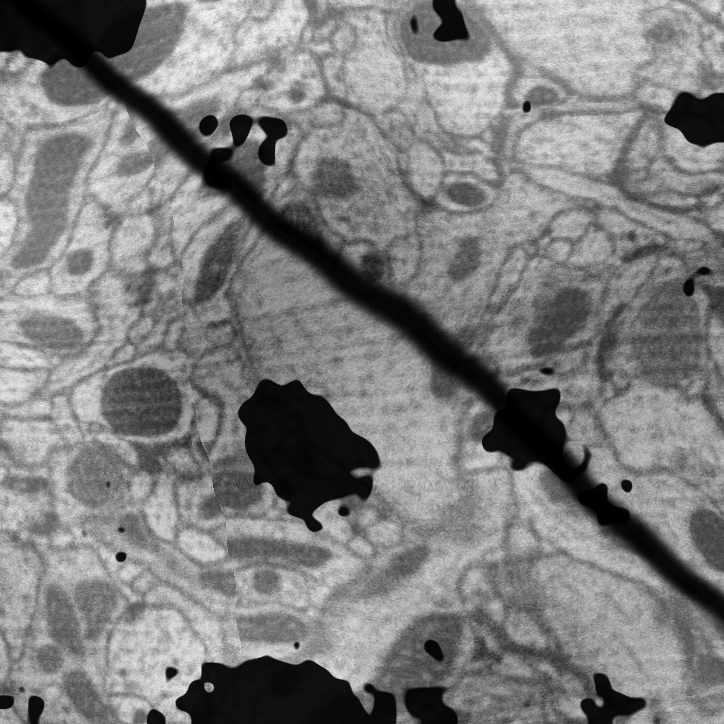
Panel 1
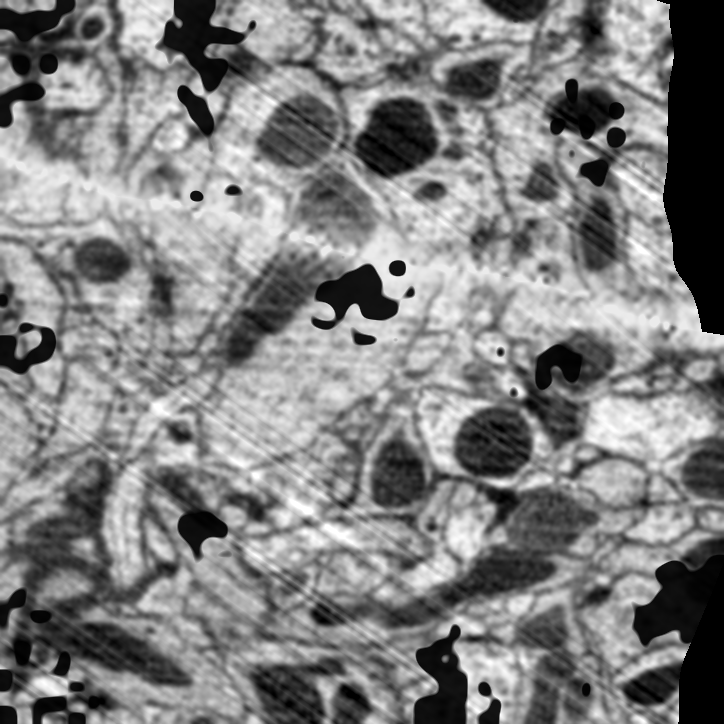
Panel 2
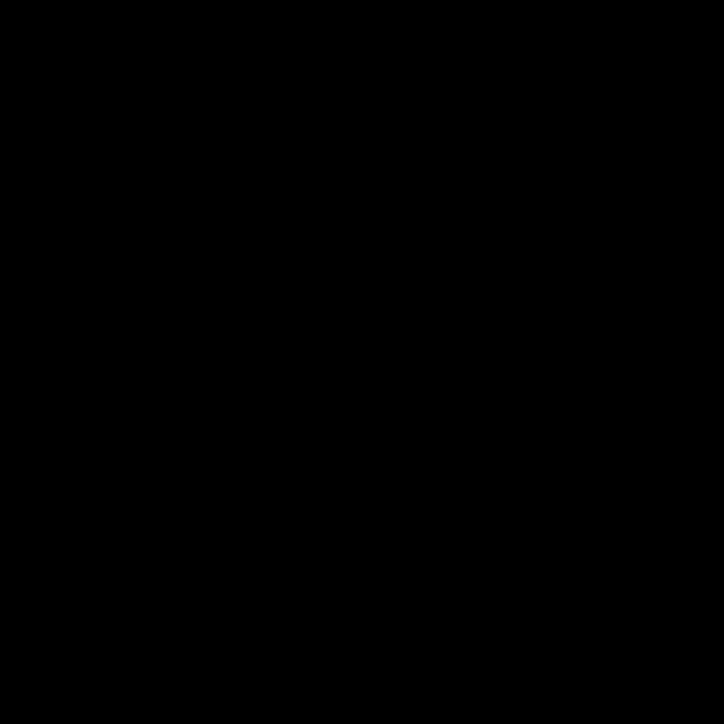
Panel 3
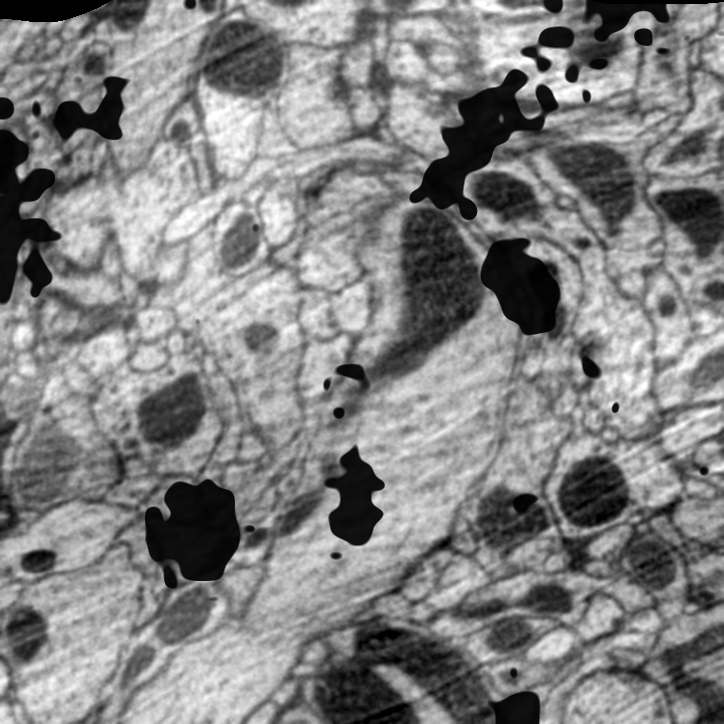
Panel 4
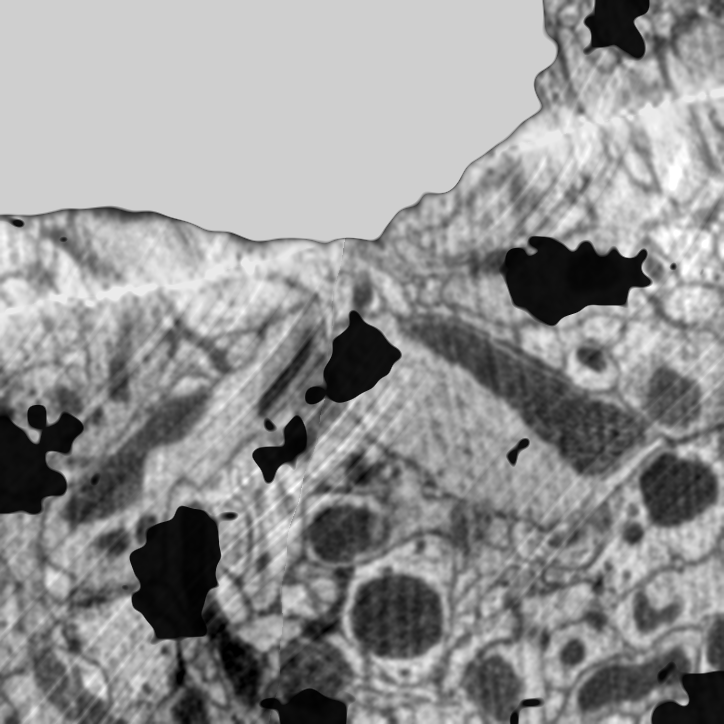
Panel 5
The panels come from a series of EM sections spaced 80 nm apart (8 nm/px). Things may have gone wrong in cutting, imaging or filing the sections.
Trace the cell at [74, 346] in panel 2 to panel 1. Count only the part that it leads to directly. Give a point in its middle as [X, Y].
[582, 385]

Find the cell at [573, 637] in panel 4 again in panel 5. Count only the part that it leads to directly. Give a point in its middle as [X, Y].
[227, 595]

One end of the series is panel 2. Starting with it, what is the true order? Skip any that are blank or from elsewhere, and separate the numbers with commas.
2, 5, 1, 4

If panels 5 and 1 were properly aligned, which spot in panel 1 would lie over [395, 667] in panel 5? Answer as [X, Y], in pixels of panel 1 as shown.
[95, 409]

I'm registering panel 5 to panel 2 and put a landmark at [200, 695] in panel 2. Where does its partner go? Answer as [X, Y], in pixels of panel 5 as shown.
[103, 402]

